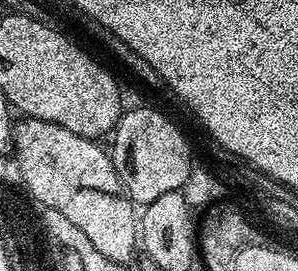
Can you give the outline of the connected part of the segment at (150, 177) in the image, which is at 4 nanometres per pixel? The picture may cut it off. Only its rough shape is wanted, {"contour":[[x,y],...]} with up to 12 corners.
{"contour":[[152,106],[126,111],[111,155],[134,205],[180,192],[189,140]]}

